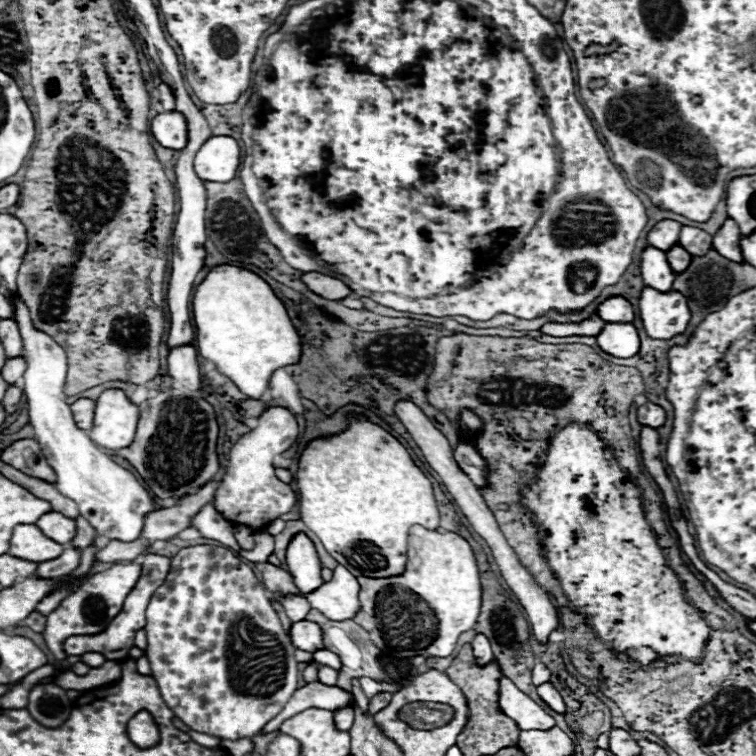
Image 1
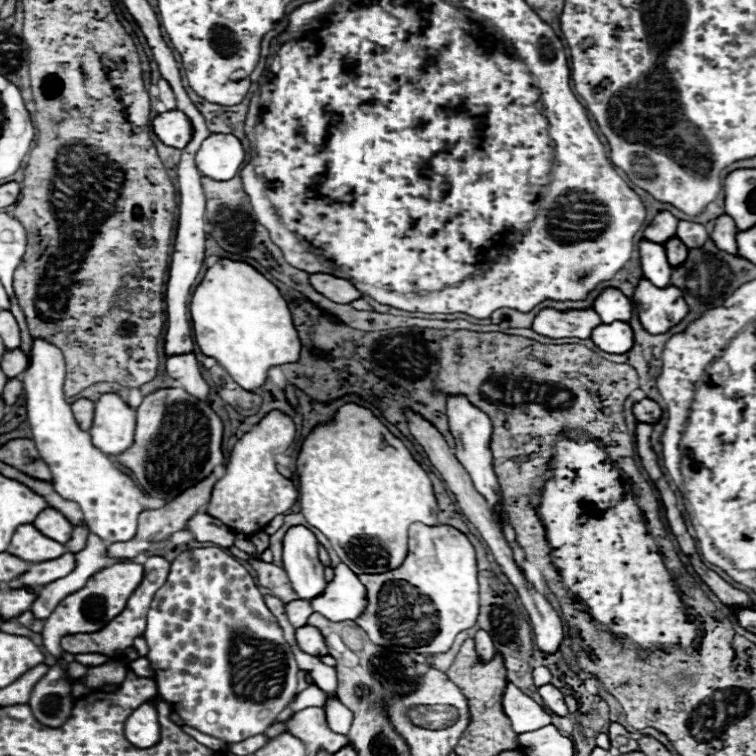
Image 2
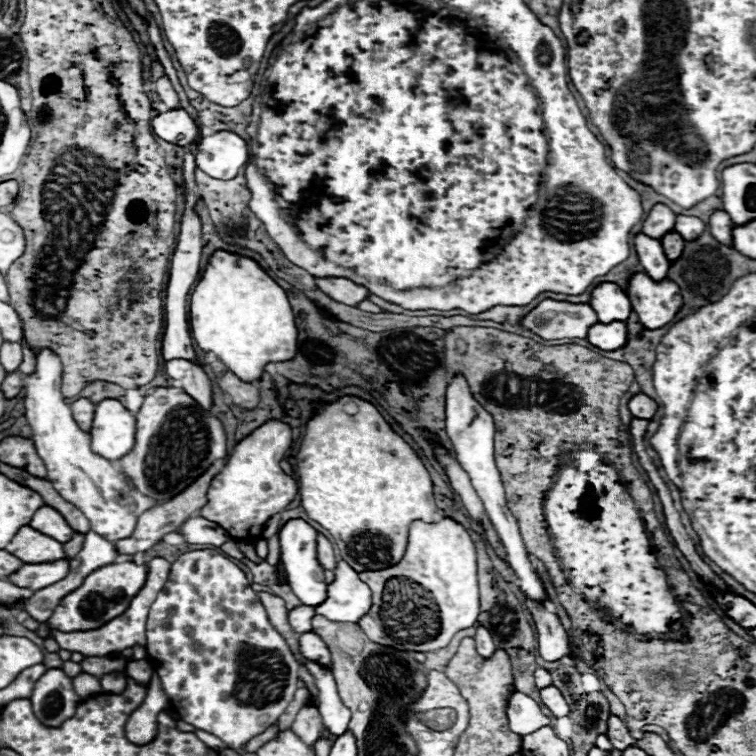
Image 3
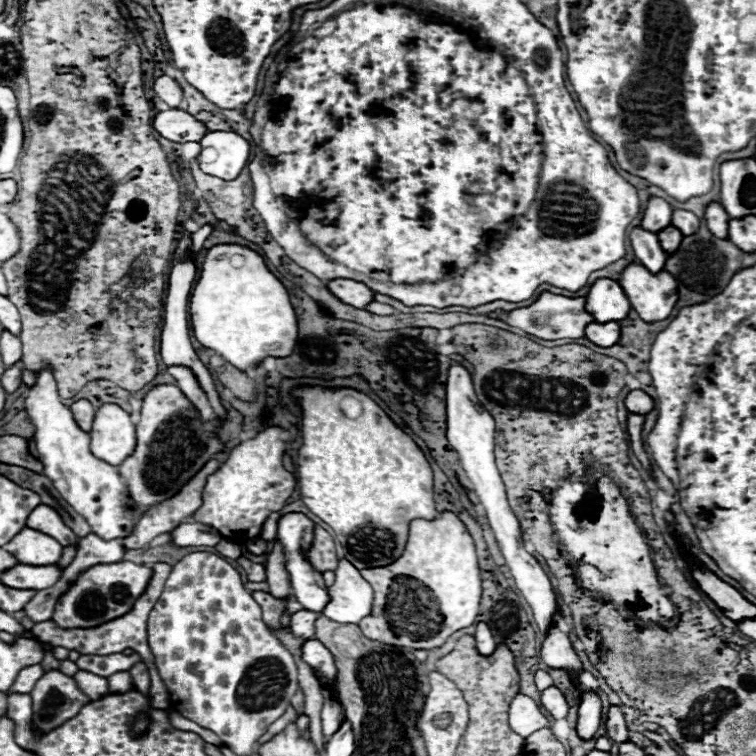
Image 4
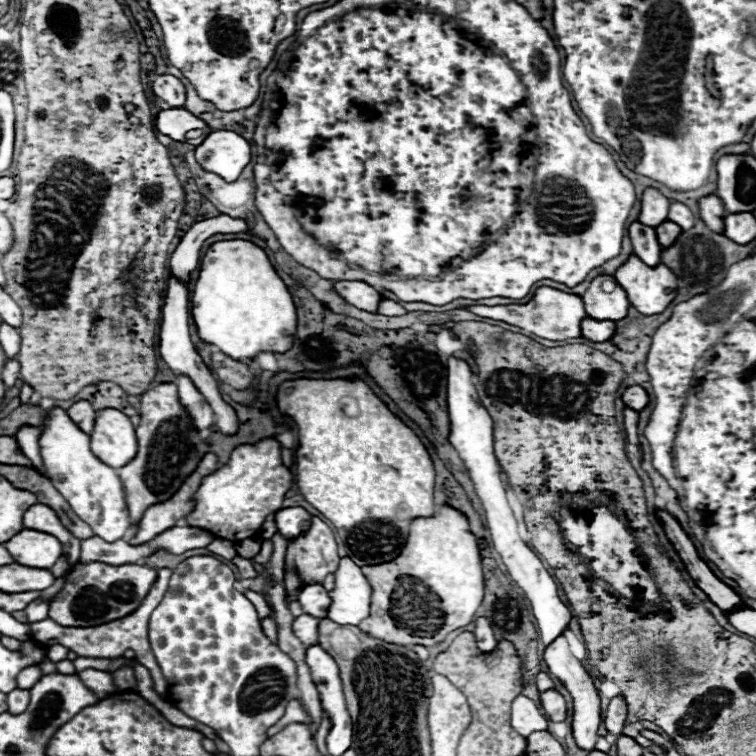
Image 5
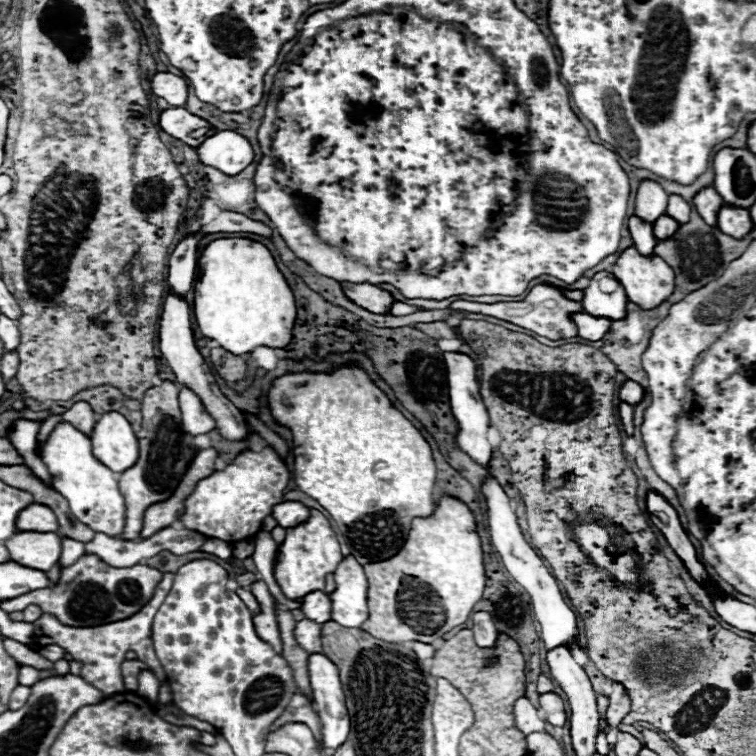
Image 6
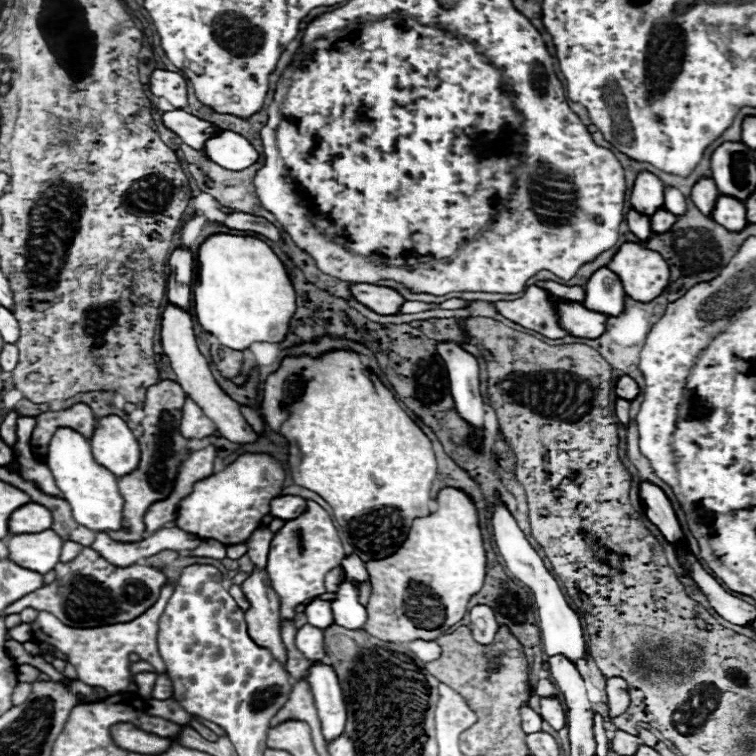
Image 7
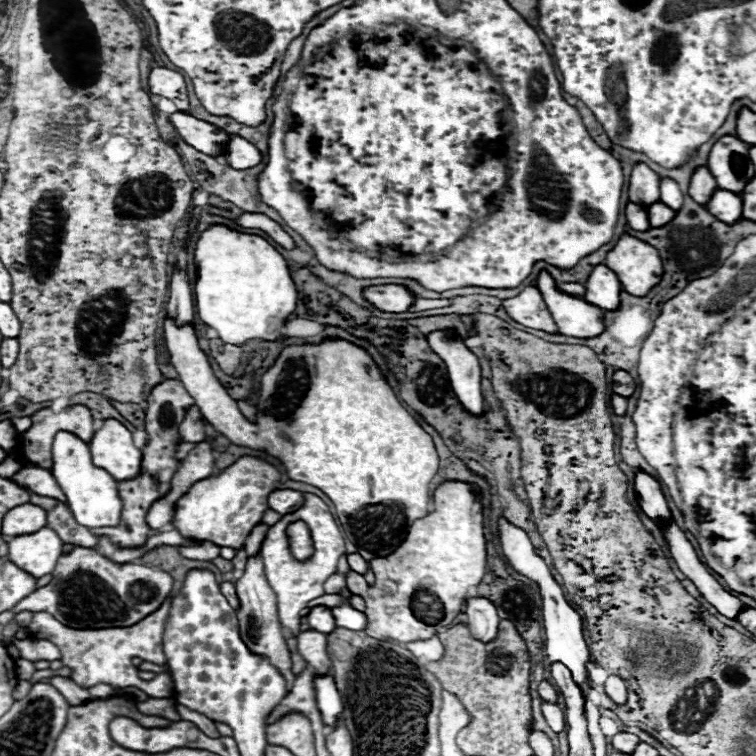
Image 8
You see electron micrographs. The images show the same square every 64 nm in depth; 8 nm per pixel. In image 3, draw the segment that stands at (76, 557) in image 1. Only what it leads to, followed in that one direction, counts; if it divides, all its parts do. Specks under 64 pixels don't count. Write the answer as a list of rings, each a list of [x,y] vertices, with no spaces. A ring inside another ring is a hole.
[[[68,560],[60,562],[48,562],[44,566],[22,566],[12,574],[12,578],[6,578],[8,582],[20,586],[20,588],[30,588],[30,590],[40,590],[44,586],[52,586],[54,582],[62,580],[68,574]]]

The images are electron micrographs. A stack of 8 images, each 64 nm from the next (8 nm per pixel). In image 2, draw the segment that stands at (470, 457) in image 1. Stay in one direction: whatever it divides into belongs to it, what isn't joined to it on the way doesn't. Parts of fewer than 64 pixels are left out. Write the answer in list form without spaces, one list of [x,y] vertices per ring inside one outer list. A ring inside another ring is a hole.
[[[448,396],[446,400],[446,416],[448,416],[448,428],[450,434],[454,436],[454,454],[458,458],[458,462],[464,466],[464,470],[468,470],[476,490],[484,496],[484,500],[494,506],[500,500],[500,484],[498,478],[494,474],[494,466],[492,466],[492,450],[490,450],[490,436],[492,436],[492,422],[488,418],[488,414],[484,414],[480,408],[476,408],[474,404],[468,402],[466,396]]]

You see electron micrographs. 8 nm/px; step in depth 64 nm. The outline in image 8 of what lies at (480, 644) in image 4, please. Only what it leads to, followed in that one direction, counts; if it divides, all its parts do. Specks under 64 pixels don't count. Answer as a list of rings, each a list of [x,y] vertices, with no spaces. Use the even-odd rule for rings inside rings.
[[[478,596],[466,598],[464,614],[468,616],[466,626],[472,634],[472,638],[482,640],[482,642],[490,642],[496,638],[500,618],[498,618],[498,610],[492,600],[478,598]]]

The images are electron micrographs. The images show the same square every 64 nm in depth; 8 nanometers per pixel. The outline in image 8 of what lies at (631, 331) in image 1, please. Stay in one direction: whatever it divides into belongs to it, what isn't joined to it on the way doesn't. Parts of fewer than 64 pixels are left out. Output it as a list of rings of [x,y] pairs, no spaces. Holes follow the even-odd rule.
[[[540,270],[536,288],[542,292],[560,334],[572,338],[594,338],[604,332],[604,310],[592,306],[580,296],[560,292],[556,280],[548,276],[546,270]]]

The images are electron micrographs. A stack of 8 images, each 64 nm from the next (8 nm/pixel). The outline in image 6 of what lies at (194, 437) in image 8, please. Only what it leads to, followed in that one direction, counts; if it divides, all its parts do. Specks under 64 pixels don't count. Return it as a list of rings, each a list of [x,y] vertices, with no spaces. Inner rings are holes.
[[[180,388],[180,410],[182,410],[182,426],[186,434],[198,436],[216,428],[214,418],[204,410],[200,398],[188,388]]]

